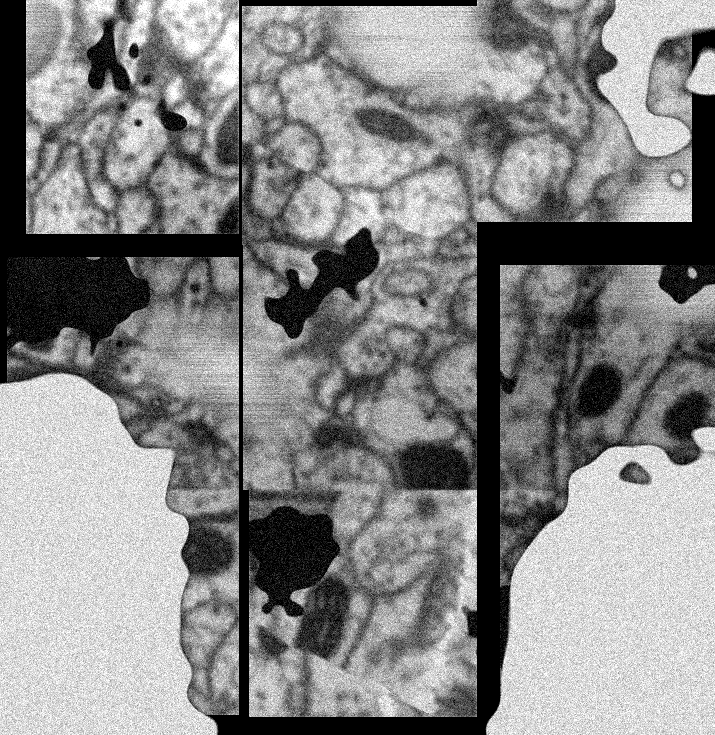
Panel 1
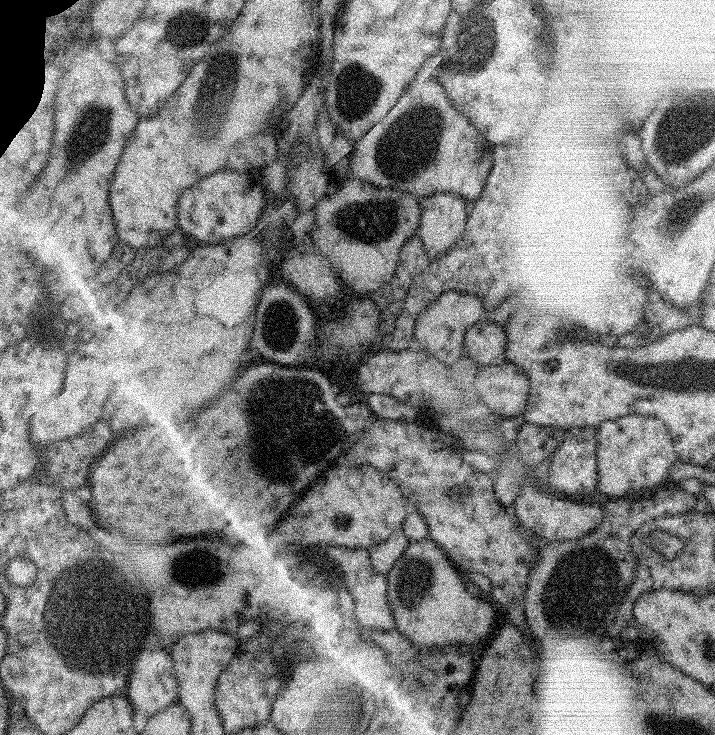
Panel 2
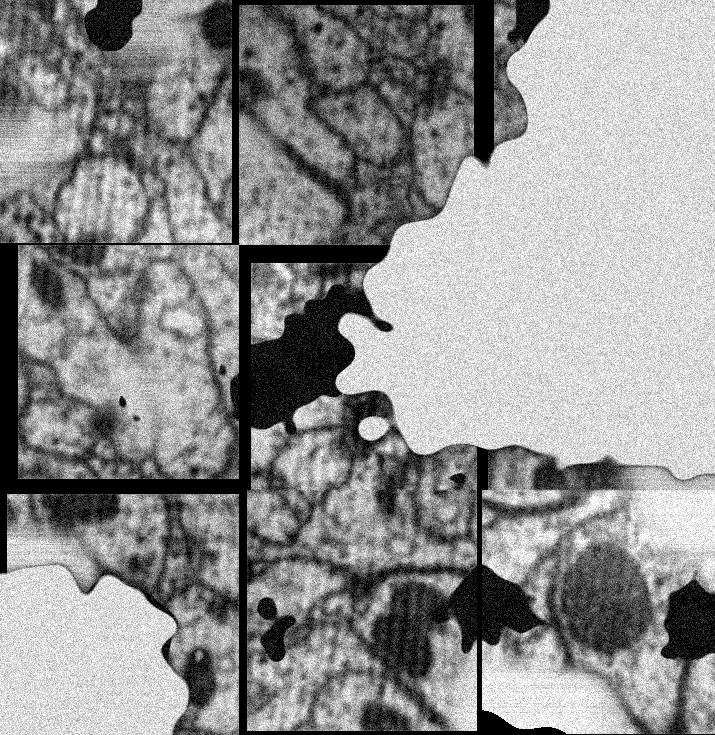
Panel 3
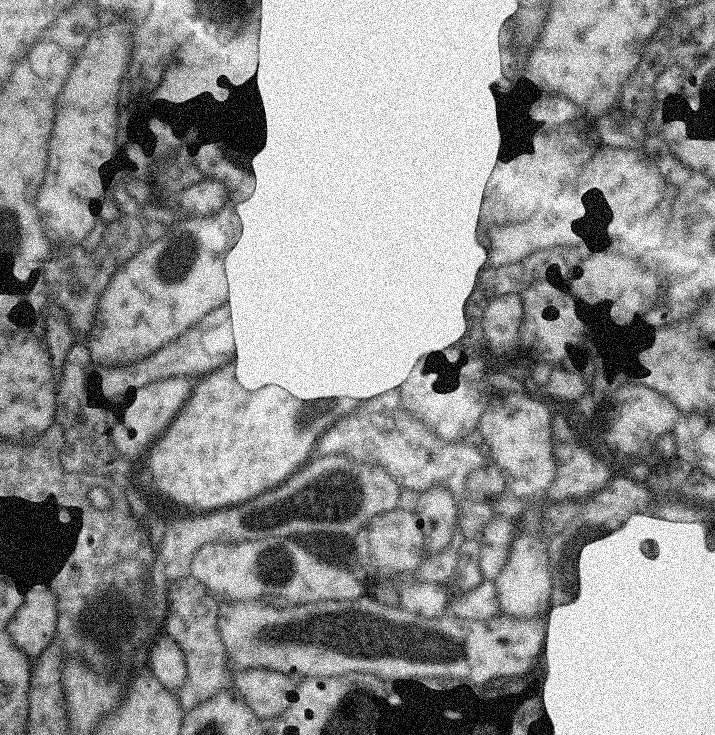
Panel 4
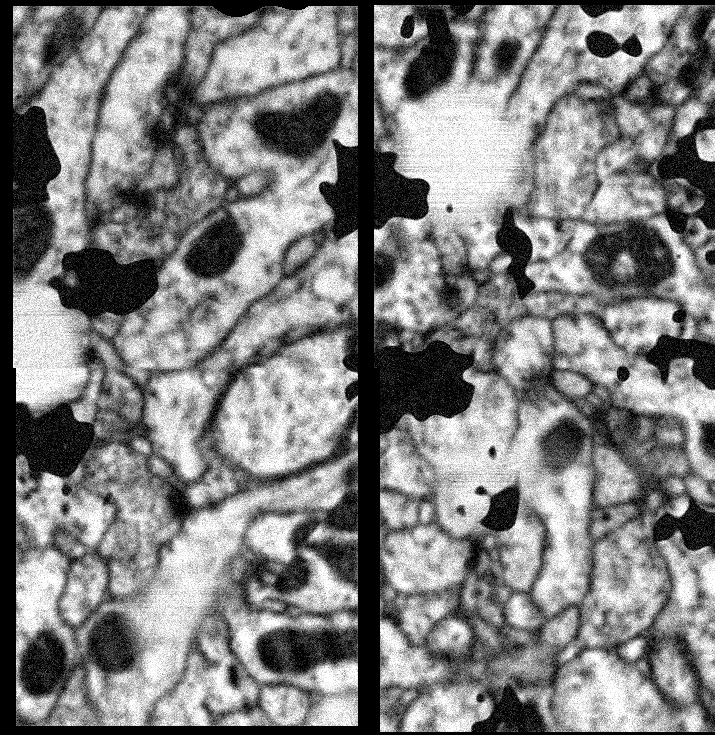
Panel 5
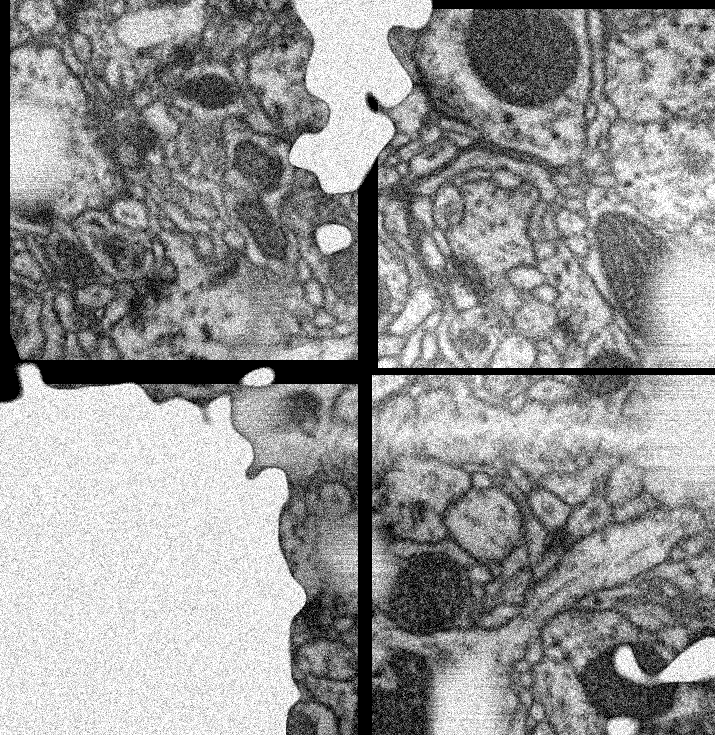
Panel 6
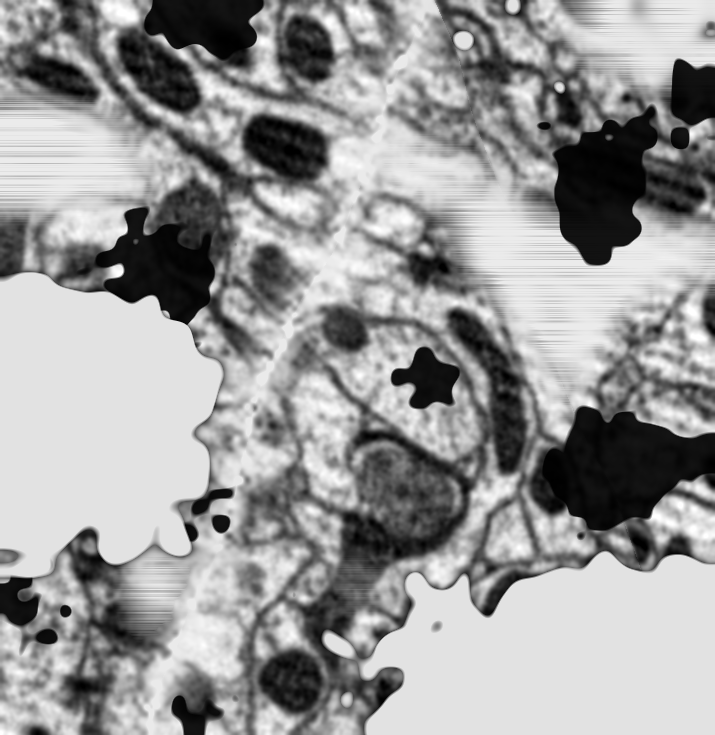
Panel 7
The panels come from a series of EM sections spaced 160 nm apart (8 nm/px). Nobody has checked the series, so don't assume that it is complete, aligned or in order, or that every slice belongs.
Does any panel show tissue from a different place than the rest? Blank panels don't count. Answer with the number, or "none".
6

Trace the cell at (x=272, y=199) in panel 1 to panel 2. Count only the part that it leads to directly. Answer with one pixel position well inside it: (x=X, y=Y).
(x=533, y=444)

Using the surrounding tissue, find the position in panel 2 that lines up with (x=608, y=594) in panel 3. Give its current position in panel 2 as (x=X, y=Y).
(x=92, y=616)

